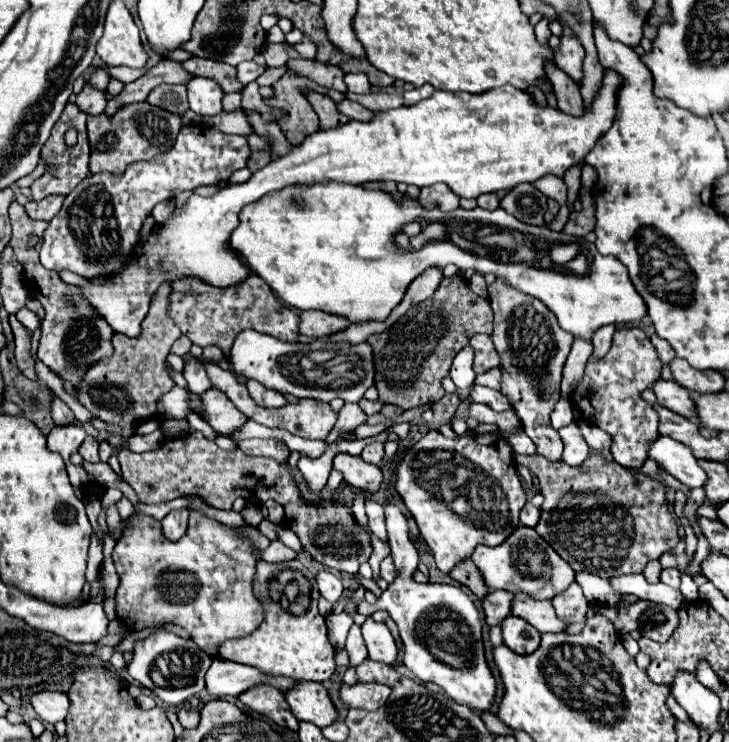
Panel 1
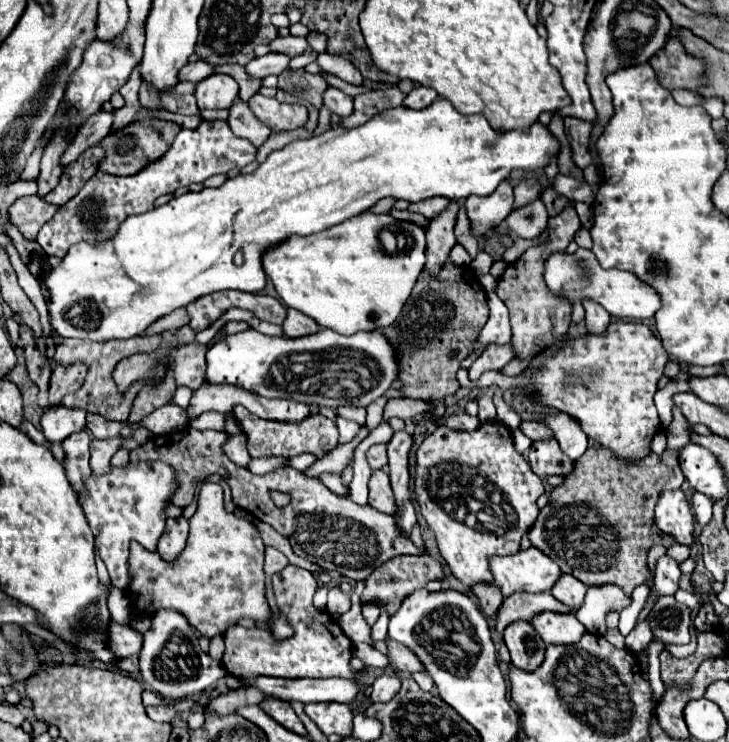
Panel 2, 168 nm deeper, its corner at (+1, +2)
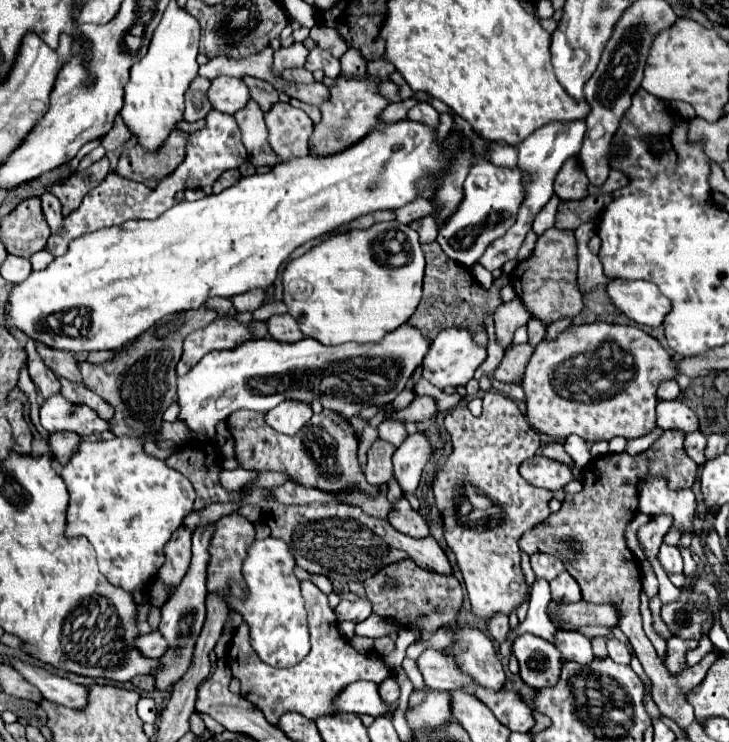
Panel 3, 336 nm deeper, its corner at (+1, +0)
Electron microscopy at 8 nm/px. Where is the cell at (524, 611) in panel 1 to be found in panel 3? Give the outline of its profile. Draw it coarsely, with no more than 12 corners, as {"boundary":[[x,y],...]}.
{"boundary":[[557,630],[563,660],[591,664],[591,640],[579,632]]}

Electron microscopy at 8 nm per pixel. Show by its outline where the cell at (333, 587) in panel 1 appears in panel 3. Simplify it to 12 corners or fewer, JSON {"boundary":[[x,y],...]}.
{"boundary":[[367,598],[341,600],[339,622],[363,622],[373,606]]}

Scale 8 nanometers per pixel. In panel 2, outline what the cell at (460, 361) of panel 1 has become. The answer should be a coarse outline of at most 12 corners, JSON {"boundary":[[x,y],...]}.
{"boundary":[[495,292],[487,294],[489,320],[475,350],[489,342],[511,340],[507,306]]}

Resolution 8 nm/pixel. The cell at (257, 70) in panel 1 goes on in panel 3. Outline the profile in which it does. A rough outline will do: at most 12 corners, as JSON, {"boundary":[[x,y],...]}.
{"boundary":[[303,42],[275,52],[275,70],[305,66],[309,50]]}

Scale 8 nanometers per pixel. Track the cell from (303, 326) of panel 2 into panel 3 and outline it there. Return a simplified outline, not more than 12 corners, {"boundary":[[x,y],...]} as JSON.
{"boundary":[[289,314],[271,316],[267,332],[279,342],[299,342],[295,318]]}

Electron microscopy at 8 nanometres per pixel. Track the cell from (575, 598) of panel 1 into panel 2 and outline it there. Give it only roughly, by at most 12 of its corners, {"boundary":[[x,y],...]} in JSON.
{"boundary":[[563,574],[551,594],[571,610],[583,604],[587,586]]}

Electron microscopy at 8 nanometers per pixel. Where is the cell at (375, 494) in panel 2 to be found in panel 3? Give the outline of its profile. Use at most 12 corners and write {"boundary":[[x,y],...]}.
{"boundary":[[405,498],[389,524],[411,538],[431,536],[427,520]]}

